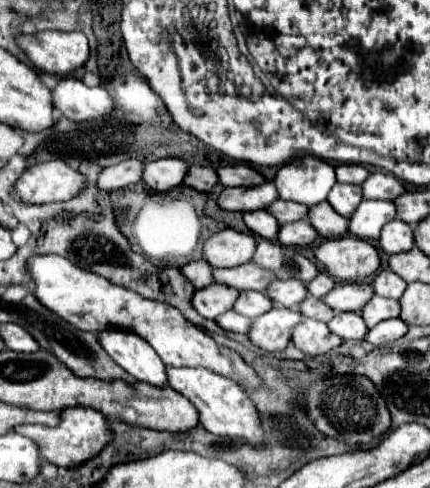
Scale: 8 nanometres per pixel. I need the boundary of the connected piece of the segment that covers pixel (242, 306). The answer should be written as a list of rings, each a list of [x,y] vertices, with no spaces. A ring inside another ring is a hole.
[[[240,291],[232,309],[248,319],[256,319],[260,317],[260,313],[266,313],[268,309],[272,309],[272,301],[264,297],[264,293],[260,291]]]

